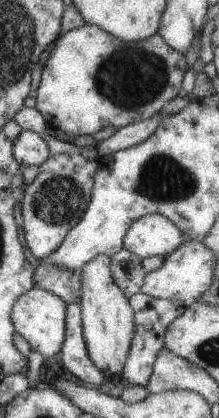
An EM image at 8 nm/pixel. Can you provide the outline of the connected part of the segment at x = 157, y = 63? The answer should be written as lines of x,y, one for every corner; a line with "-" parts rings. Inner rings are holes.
86,24
82,28
74,28
74,30
66,32
66,34
62,34
53,44
53,48
49,52
48,61
43,68
42,81
40,82
40,86
38,86
38,97
36,98
35,108
43,115
45,122
50,128
62,130
72,137
92,135
108,126
120,129
131,123
138,123
156,117
162,111
162,108
164,108
164,104
173,100
178,95
178,92
180,92
180,89
183,88
183,78
188,70
189,66
186,62
185,54
173,50
162,39
159,33
155,33
144,41
125,42
116,36
108,34
108,32
105,32
98,26

